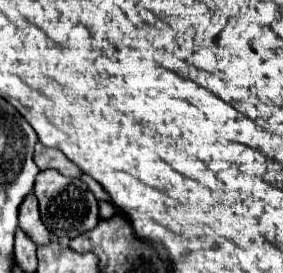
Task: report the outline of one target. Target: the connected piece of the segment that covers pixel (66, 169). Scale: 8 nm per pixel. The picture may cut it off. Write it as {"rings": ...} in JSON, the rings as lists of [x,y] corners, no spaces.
{"rings":[[[36,143],[34,163],[40,169],[56,169],[56,171],[60,171],[66,177],[76,177],[76,179],[82,177],[82,171],[74,163],[70,163],[70,159],[64,159],[60,151],[50,149],[50,147],[44,147],[42,143]]]}

